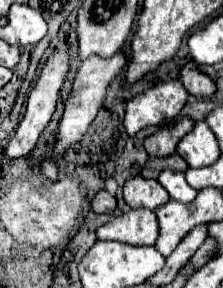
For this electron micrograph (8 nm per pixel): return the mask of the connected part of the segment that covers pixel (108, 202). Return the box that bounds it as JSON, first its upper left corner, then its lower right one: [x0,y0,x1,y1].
[91,190,117,214]

